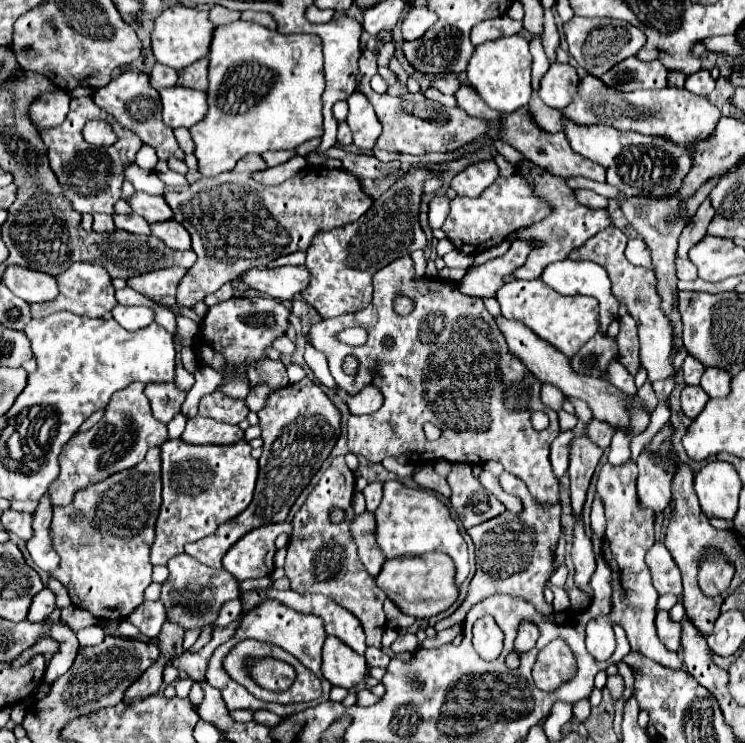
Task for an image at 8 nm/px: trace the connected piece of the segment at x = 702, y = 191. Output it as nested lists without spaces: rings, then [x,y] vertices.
[[[721,177],[717,179],[707,179],[707,183],[703,183],[703,187],[699,187],[699,191],[687,199],[685,203],[685,209],[679,211],[679,215],[673,215],[675,213],[675,203],[679,203],[679,193],[675,195],[669,195],[669,197],[661,197],[661,199],[655,199],[655,197],[627,197],[623,203],[621,203],[621,209],[627,217],[627,221],[631,223],[631,227],[643,237],[649,253],[651,253],[651,263],[653,263],[653,273],[655,273],[655,279],[657,279],[657,291],[659,291],[659,297],[661,297],[661,307],[663,307],[663,313],[667,313],[667,319],[671,321],[671,327],[673,327],[673,355],[681,349],[681,315],[679,315],[679,309],[677,309],[677,277],[675,277],[675,255],[677,255],[677,237],[681,235],[683,227],[685,227],[685,221],[683,215],[695,215],[699,205],[709,197],[709,193],[713,191],[713,187],[719,183]]]

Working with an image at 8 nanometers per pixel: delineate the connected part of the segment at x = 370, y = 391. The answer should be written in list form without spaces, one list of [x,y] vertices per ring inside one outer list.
[[[369,383],[367,387],[363,387],[357,395],[347,395],[347,392],[342,389],[335,390],[347,405],[349,405],[349,411],[353,415],[363,415],[363,413],[375,413],[381,405],[383,405],[383,395],[381,391]]]

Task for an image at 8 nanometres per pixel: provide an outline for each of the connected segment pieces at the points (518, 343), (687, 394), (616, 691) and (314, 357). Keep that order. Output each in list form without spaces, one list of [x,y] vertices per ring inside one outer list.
[[[501,315],[495,317],[495,323],[499,327],[499,331],[503,333],[507,345],[509,345],[509,351],[511,355],[515,355],[519,361],[523,361],[523,365],[541,381],[541,383],[551,383],[555,387],[559,387],[563,391],[565,397],[569,399],[581,399],[589,405],[589,409],[593,411],[593,415],[601,421],[607,421],[609,425],[613,427],[625,427],[629,423],[629,417],[627,413],[623,411],[623,403],[619,403],[619,397],[627,397],[623,395],[621,391],[617,391],[613,385],[601,381],[601,379],[595,379],[591,375],[579,375],[577,371],[571,371],[571,361],[561,353],[557,351],[555,347],[551,347],[547,341],[539,339],[533,331],[529,331],[529,327],[525,327],[523,323],[519,321],[513,321],[513,319],[505,319]]]
[[[685,387],[681,391],[681,407],[689,419],[695,419],[703,411],[707,401],[709,397],[701,387]]]
[[[619,673],[611,675],[611,677],[607,679],[607,689],[611,691],[613,699],[619,699],[619,697],[623,695],[623,691],[625,691],[625,681],[623,681],[623,677],[621,677]]]
[[[307,343],[307,347],[305,347],[305,361],[307,361],[307,365],[313,369],[315,377],[317,377],[325,387],[329,387],[329,389],[335,389],[335,387],[337,387],[335,379],[331,377],[329,369],[327,369],[327,359],[325,359],[325,355],[323,355],[321,351],[317,351],[311,343]]]

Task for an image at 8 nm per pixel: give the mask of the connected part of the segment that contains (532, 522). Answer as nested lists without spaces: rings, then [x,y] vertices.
[[[503,471],[499,477],[499,483],[503,487],[503,491],[523,497],[523,513],[521,515],[513,515],[513,513],[501,513],[495,519],[489,519],[487,523],[481,523],[477,527],[471,527],[467,533],[471,535],[473,543],[475,543],[475,557],[477,557],[477,573],[471,579],[469,585],[469,595],[467,599],[459,605],[459,609],[449,615],[447,619],[441,619],[435,629],[447,629],[455,623],[461,623],[463,617],[467,615],[467,611],[483,601],[489,595],[515,595],[519,599],[527,599],[529,603],[533,603],[537,607],[537,611],[543,611],[543,615],[553,615],[553,607],[545,603],[543,599],[543,589],[547,579],[551,577],[551,573],[555,571],[553,567],[553,547],[557,545],[559,539],[559,515],[561,515],[561,507],[555,505],[551,509],[541,507],[537,501],[531,499],[525,483]]]

